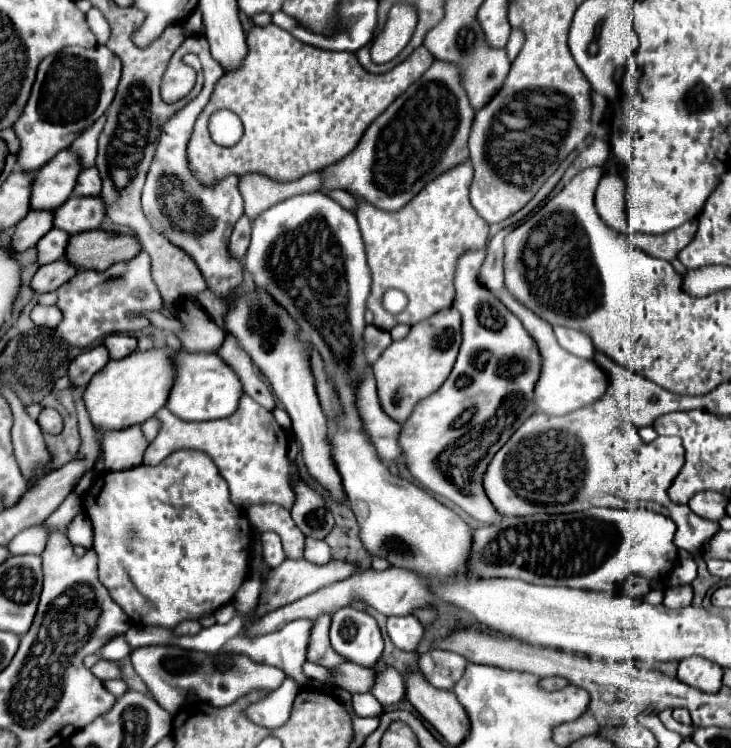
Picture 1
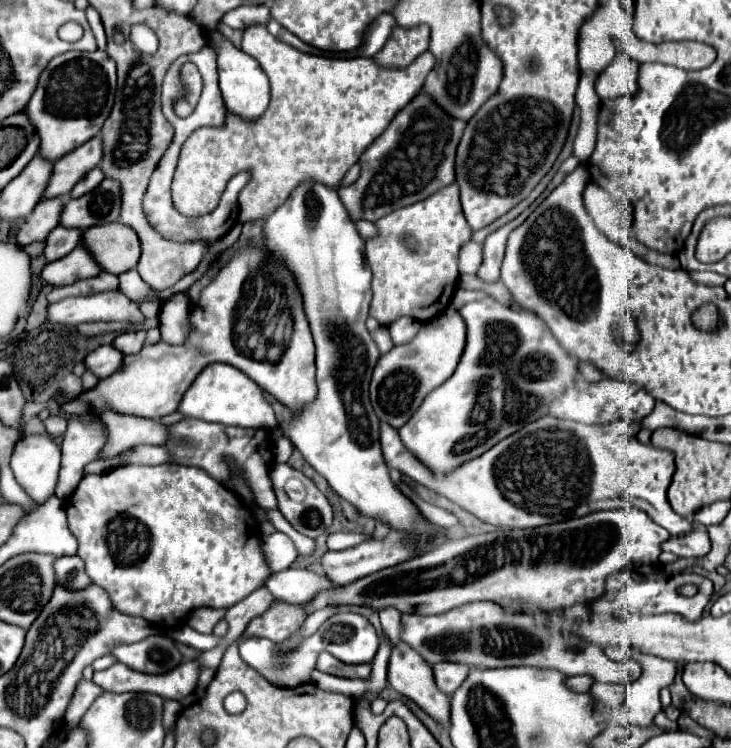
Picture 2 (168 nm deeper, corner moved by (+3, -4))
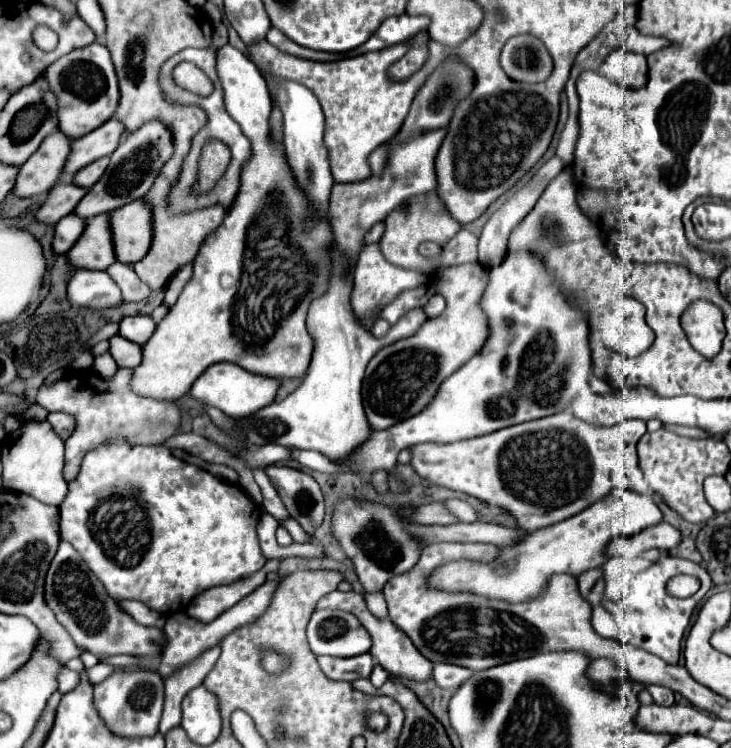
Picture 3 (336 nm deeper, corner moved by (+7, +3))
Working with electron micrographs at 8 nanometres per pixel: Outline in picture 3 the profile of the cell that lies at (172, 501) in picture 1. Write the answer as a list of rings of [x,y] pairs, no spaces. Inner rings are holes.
[[[109,443],[109,445],[101,445],[101,449],[89,451],[81,463],[81,471],[79,471],[77,479],[69,483],[69,491],[63,499],[63,503],[59,505],[59,517],[61,517],[61,521],[59,521],[61,539],[69,541],[77,549],[77,553],[85,559],[91,573],[105,585],[107,593],[113,599],[135,599],[135,601],[141,601],[141,603],[149,605],[149,609],[155,609],[163,615],[183,611],[189,605],[189,601],[195,597],[197,591],[205,591],[205,589],[211,589],[217,585],[235,583],[239,579],[245,579],[245,577],[257,573],[267,563],[267,559],[259,547],[257,533],[255,533],[255,525],[261,517],[261,507],[257,503],[253,503],[253,499],[249,499],[245,495],[245,491],[241,487],[237,487],[235,483],[225,483],[225,481],[213,477],[211,473],[173,457],[171,451],[167,447],[161,447],[161,445]]]

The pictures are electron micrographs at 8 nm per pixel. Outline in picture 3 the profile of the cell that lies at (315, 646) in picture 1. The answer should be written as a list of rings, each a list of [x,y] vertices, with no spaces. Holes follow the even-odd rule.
[[[363,653],[357,657],[345,657],[345,659],[321,655],[321,657],[317,657],[317,661],[325,675],[329,675],[335,681],[349,681],[349,683],[355,679],[361,679],[361,677],[369,677],[371,669],[375,665],[371,653]]]

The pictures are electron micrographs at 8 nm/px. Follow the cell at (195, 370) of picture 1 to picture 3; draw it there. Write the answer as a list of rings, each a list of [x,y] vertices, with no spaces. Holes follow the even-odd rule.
[[[213,363],[197,377],[189,395],[201,405],[217,407],[219,411],[223,411],[229,417],[243,419],[243,417],[249,417],[249,415],[257,413],[259,409],[267,407],[269,403],[273,403],[277,387],[279,387],[279,381],[273,381],[273,379],[261,377],[261,375],[253,375],[235,363]]]

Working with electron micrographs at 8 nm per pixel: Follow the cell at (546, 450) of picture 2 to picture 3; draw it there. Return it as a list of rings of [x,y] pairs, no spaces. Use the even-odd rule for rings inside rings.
[[[561,411],[551,417],[541,417],[529,423],[513,425],[509,429],[499,429],[497,433],[489,433],[473,441],[457,441],[457,445],[413,445],[409,447],[411,467],[417,475],[439,487],[461,491],[487,505],[505,509],[509,515],[515,517],[519,529],[531,533],[585,509],[587,505],[579,505],[579,497],[591,505],[593,501],[605,497],[611,489],[617,487],[625,487],[635,493],[647,493],[649,485],[639,467],[639,457],[635,449],[637,441],[645,431],[645,421],[641,419],[625,419],[613,427],[595,427],[577,419],[569,411]]]

